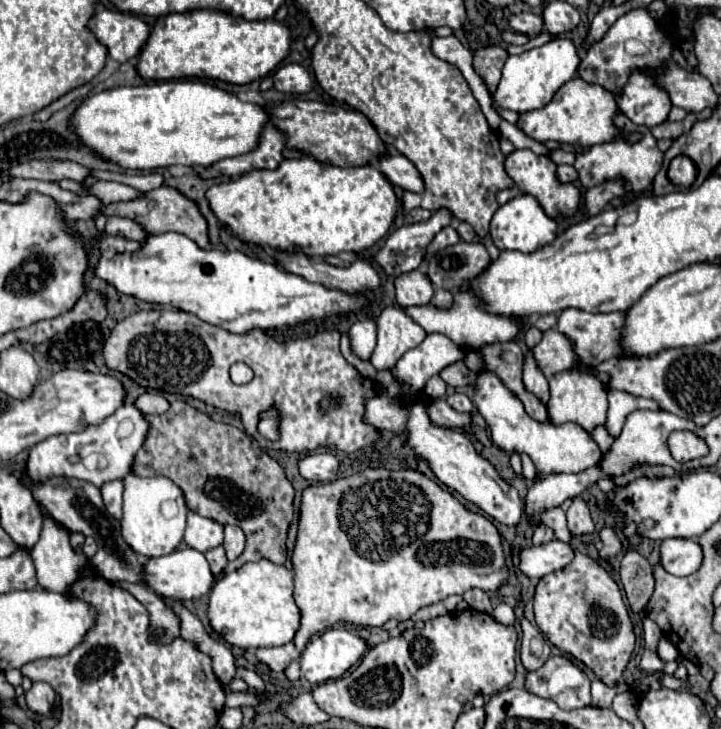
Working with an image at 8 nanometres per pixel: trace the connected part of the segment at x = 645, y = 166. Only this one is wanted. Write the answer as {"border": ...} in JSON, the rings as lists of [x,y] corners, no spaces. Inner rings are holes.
{"border":[[[618,112],[614,116],[614,126],[622,132],[640,132],[642,138],[634,144],[628,144],[624,138],[618,138],[618,140],[594,144],[584,154],[576,154],[574,168],[578,172],[578,180],[582,182],[584,188],[592,188],[596,184],[604,184],[604,180],[620,180],[622,178],[624,184],[628,184],[628,188],[624,188],[626,192],[640,194],[640,192],[648,190],[652,180],[656,178],[656,172],[660,170],[660,164],[664,158],[664,152],[658,148],[656,138],[650,134],[650,130],[646,126],[632,124],[622,112]]]}

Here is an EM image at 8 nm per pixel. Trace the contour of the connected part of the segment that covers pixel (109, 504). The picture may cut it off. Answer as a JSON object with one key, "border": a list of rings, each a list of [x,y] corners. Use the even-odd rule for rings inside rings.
{"border":[[[112,480],[108,484],[102,484],[100,490],[102,490],[102,498],[104,498],[104,504],[106,504],[106,510],[116,520],[120,520],[122,518],[122,492],[124,492],[122,480]]]}

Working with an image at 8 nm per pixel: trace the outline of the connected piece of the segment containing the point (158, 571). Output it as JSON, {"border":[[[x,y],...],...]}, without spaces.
{"border":[[[184,548],[184,550],[174,550],[168,556],[160,558],[150,558],[146,564],[142,564],[144,572],[144,582],[148,588],[152,588],[158,596],[170,598],[170,600],[198,600],[206,596],[214,584],[214,576],[210,572],[210,566],[204,558],[202,552],[194,548]]]}

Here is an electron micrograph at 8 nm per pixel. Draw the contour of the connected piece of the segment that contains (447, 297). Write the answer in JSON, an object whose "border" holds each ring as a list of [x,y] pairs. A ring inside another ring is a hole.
{"border":[[[436,290],[434,296],[432,296],[432,300],[430,300],[430,304],[436,306],[436,308],[440,308],[440,310],[448,310],[454,304],[454,296],[448,290]]]}

